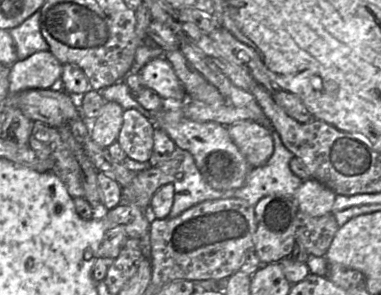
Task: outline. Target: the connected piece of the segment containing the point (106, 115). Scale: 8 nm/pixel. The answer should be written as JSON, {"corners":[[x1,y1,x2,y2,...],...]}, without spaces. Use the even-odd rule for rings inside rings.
{"corners":[[105,102,100,115,91,122,89,136,101,147,116,142,123,123,124,109,116,102]]}

